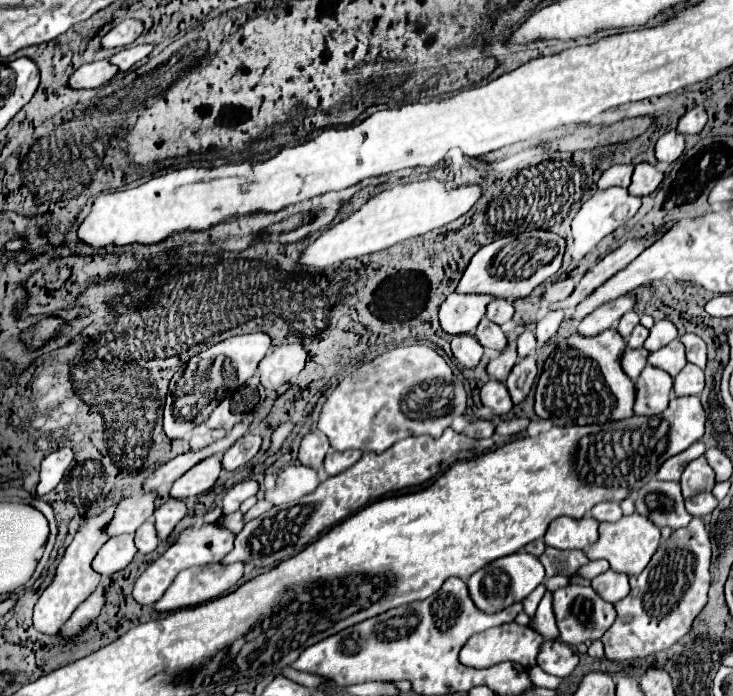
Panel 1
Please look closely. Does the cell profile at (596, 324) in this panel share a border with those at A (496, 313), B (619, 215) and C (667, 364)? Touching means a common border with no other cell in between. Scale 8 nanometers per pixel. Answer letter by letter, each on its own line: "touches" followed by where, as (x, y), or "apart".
A: apart
B: apart
C: apart

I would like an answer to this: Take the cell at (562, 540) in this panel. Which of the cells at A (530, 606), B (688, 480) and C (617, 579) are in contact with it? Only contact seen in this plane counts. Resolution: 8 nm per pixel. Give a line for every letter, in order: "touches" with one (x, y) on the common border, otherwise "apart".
A: apart
B: apart
C: apart

